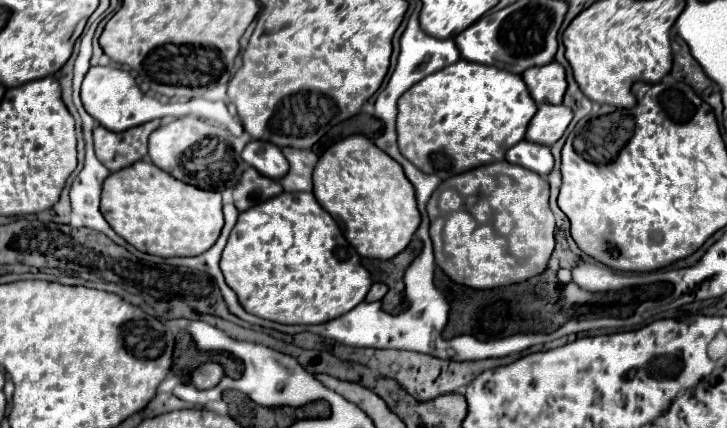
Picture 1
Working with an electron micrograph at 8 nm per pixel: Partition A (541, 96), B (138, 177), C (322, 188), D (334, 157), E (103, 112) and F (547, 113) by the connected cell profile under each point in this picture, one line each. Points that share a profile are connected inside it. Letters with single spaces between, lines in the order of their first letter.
A
B
C D
E
F

